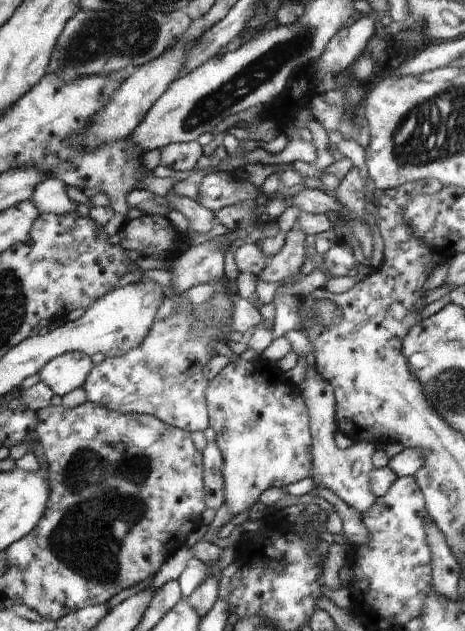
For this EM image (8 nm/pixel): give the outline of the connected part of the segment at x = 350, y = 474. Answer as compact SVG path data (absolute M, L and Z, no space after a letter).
M315 366L307 367L307 376L303 380L302 393L310 416L310 433L312 436L312 472L311 478L321 488L337 494L357 512L364 513L376 504L376 496L369 488L369 475L374 467L372 454L376 449L373 443L357 441L346 449L340 449L334 441L336 425L336 398L333 387L318 373Z

